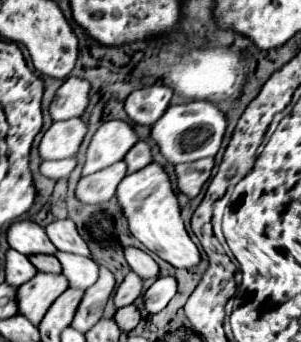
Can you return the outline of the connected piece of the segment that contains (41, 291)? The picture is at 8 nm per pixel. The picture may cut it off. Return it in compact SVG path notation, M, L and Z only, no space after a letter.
M36 273L30 281L18 287L16 301L18 301L18 313L30 319L30 323L38 325L48 311L48 307L54 303L54 299L68 289L68 281L64 275L52 275L52 273Z

